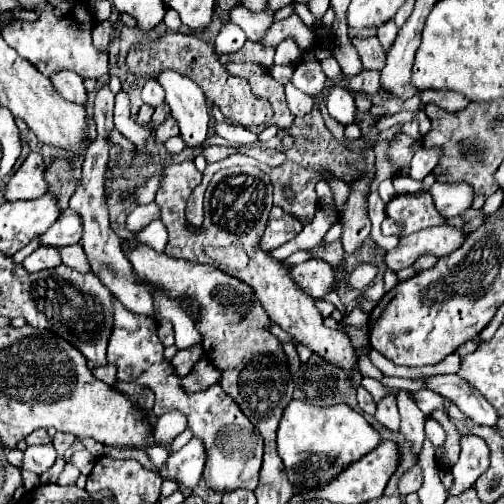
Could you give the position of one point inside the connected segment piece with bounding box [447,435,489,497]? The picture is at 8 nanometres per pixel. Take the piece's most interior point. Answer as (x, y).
(474, 459)

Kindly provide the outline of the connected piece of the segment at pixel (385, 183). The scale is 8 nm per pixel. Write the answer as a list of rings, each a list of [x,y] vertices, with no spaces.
[[[392,178],[385,179],[380,182],[378,193],[385,203],[388,203],[396,196],[396,191],[393,186]]]

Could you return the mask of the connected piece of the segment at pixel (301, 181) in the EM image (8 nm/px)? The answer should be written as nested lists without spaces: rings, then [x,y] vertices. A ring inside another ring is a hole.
[[[285,159],[279,167],[269,167],[269,175],[271,175],[273,189],[275,189],[275,201],[273,203],[287,213],[295,213],[295,217],[299,217],[299,221],[303,221],[303,225],[313,221],[317,205],[319,205],[315,185],[321,181],[321,171],[313,171],[313,169],[301,167],[295,161]],[[287,185],[295,193],[293,203],[289,203],[285,199],[283,189]]]

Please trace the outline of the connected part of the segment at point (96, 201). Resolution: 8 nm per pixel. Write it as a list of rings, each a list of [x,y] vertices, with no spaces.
[[[107,81],[101,89],[97,89],[97,95],[95,95],[95,101],[93,101],[93,119],[97,123],[99,137],[87,149],[85,163],[83,163],[83,175],[79,179],[79,187],[77,187],[75,195],[69,201],[69,207],[75,209],[83,217],[81,245],[85,249],[85,255],[87,255],[89,263],[91,263],[91,271],[103,281],[103,285],[107,285],[113,291],[113,295],[131,313],[139,313],[139,315],[145,315],[145,317],[155,317],[155,303],[151,301],[153,297],[151,297],[149,289],[145,289],[145,285],[135,281],[131,263],[121,251],[121,239],[109,227],[109,213],[107,213],[107,205],[105,205],[107,201],[105,201],[105,189],[103,189],[103,173],[105,173],[105,167],[107,167],[107,161],[109,161],[107,133],[113,127],[113,105],[115,105],[115,95],[111,93],[109,81]]]

